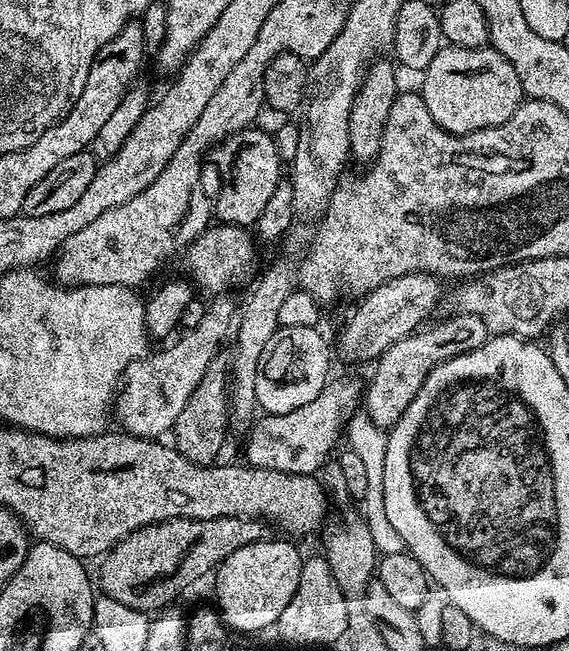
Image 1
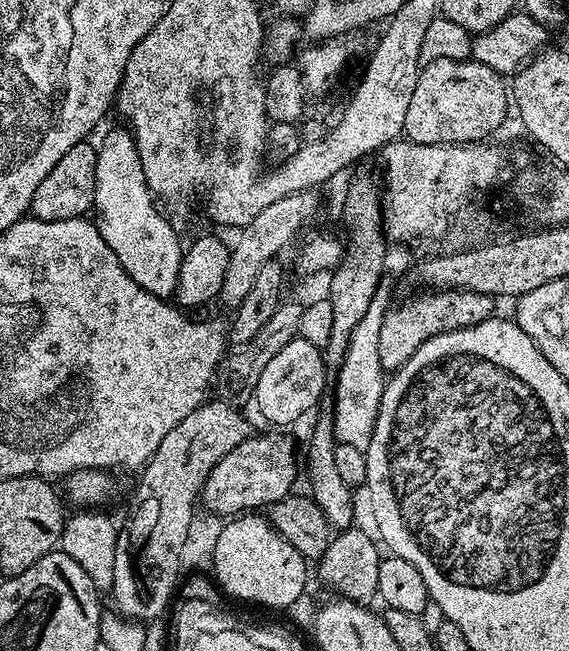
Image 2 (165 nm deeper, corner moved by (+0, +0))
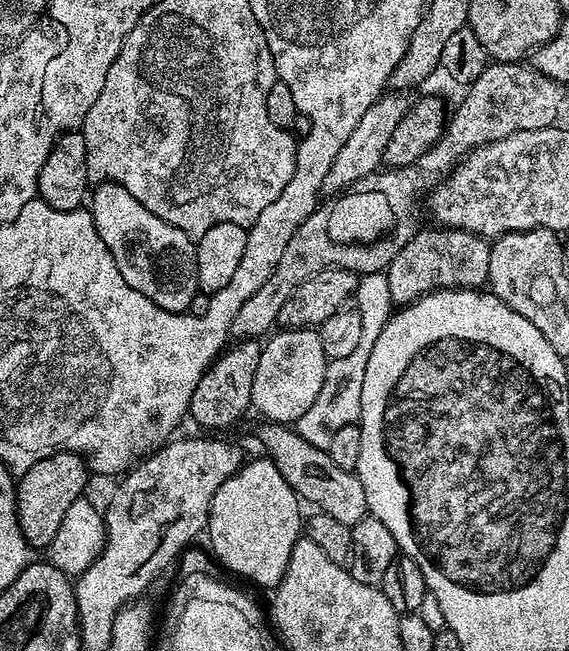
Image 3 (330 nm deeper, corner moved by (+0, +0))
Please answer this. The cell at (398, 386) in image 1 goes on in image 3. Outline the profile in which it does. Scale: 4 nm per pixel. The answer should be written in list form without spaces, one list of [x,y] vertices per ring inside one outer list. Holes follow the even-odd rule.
[[[432,226],[429,232],[418,230],[386,269],[393,305],[407,306],[416,300],[438,292],[441,288],[483,289],[490,274],[491,243],[485,237],[457,228]]]

